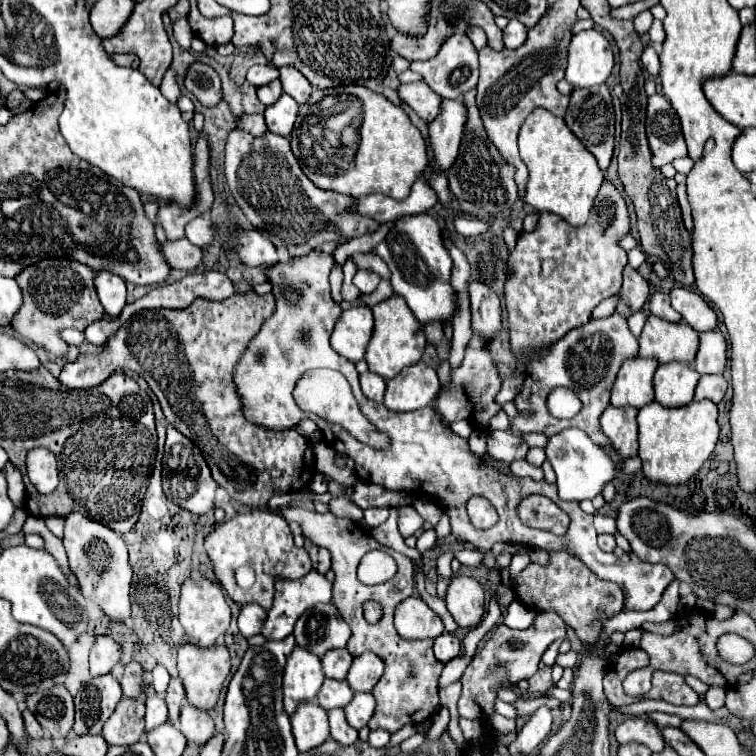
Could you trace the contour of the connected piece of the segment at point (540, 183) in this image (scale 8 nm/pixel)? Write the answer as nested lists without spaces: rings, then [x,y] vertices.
[[[536,109],[522,125],[518,135],[520,157],[526,163],[530,177],[526,185],[526,203],[536,211],[550,211],[560,215],[574,227],[586,223],[588,213],[594,205],[598,189],[602,187],[604,173],[600,171],[596,157],[568,131],[564,119],[550,111]]]

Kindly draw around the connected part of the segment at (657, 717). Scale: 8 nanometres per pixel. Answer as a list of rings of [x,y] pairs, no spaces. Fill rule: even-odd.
[[[653,712],[649,715],[650,720],[657,725],[659,729],[666,726],[680,727],[682,717],[670,715],[661,712]]]

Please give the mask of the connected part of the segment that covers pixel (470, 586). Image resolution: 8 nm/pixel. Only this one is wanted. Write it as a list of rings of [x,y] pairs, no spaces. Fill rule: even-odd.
[[[456,575],[446,591],[446,607],[462,629],[472,629],[484,615],[484,589],[472,577]]]

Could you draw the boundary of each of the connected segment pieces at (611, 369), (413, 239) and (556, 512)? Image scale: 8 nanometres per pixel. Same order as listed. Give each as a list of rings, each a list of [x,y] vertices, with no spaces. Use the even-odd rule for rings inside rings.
[[[614,313],[606,319],[592,319],[590,323],[568,331],[556,343],[536,347],[534,351],[530,349],[524,357],[520,357],[520,361],[526,365],[526,385],[524,385],[524,391],[514,399],[518,413],[524,415],[528,411],[530,415],[516,417],[510,423],[512,433],[520,435],[520,433],[538,431],[538,433],[544,433],[546,437],[552,437],[552,435],[560,433],[562,429],[578,427],[596,445],[610,445],[608,437],[604,437],[604,433],[600,431],[598,419],[604,413],[604,409],[608,407],[608,395],[610,395],[610,389],[612,389],[612,383],[616,379],[620,365],[626,359],[632,359],[636,355],[638,355],[638,339],[630,333],[626,317],[620,313]],[[560,385],[574,389],[578,393],[578,397],[582,399],[582,417],[576,417],[576,421],[574,419],[560,421],[560,419],[554,419],[546,411],[548,393]]]
[[[404,215],[398,217],[388,231],[386,239],[380,241],[374,249],[380,255],[390,271],[392,271],[392,287],[394,293],[402,295],[416,315],[418,321],[442,321],[454,315],[454,289],[450,285],[452,259],[448,249],[444,247],[444,237],[438,221],[434,217],[424,215]]]
[[[528,495],[518,503],[518,517],[524,525],[566,535],[566,513],[544,495]]]

